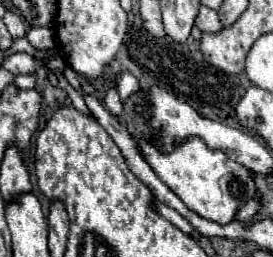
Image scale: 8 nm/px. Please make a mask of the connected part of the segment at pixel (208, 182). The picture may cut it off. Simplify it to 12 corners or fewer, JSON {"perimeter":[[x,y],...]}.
{"perimeter":[[140,138],[158,178],[222,226],[256,196],[248,168],[190,138]]}

